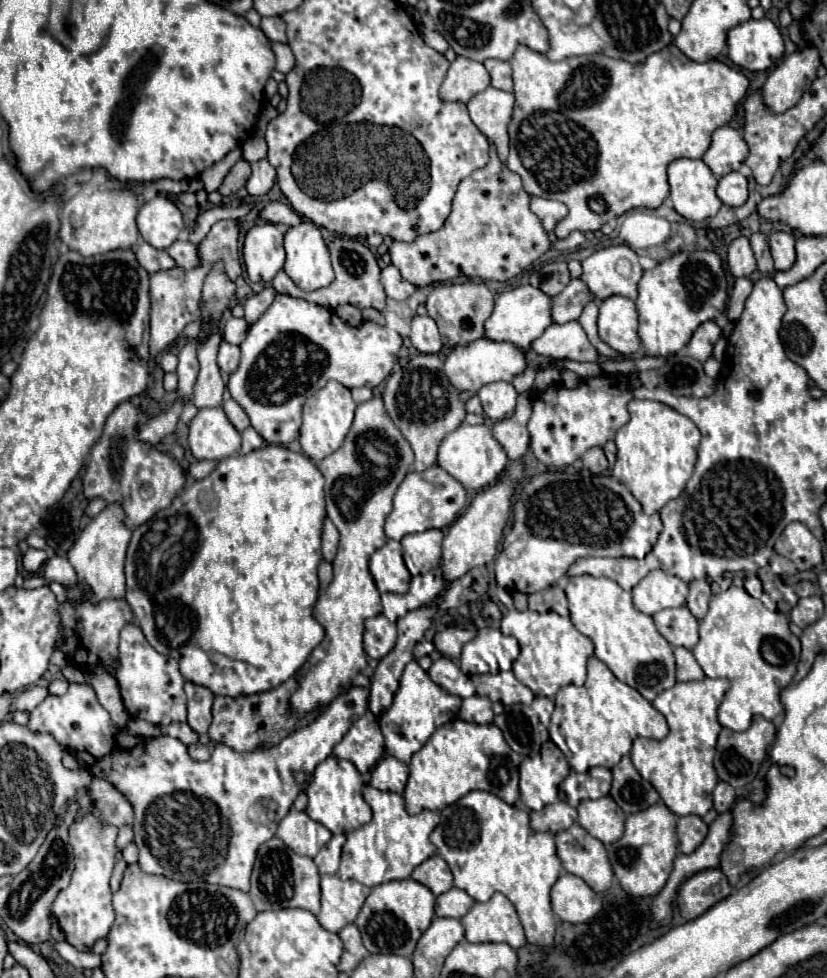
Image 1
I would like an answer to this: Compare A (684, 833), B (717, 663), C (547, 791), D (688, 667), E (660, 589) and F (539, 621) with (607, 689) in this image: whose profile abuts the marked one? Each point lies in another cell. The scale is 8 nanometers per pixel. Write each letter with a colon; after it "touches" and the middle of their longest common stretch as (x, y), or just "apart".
A: apart
B: apart
C: touches (562, 752)
D: apart
E: apart
F: touches (573, 682)

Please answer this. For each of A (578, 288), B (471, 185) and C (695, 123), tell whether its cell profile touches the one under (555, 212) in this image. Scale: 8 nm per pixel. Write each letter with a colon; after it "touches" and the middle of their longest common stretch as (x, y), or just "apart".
A: apart
B: touches (536, 215)
C: touches (556, 200)

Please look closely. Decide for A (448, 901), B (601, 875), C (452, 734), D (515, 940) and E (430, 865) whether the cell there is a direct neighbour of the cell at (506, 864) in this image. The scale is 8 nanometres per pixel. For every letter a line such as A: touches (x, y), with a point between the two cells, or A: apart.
A: touches (466, 892)
B: touches (557, 854)
C: touches (483, 791)
D: touches (513, 907)
E: touches (448, 866)

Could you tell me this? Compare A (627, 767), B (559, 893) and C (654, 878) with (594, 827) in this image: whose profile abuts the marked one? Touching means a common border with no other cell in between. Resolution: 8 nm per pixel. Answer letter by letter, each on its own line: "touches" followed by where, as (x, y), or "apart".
A: touches (617, 804)
B: apart
C: touches (622, 833)

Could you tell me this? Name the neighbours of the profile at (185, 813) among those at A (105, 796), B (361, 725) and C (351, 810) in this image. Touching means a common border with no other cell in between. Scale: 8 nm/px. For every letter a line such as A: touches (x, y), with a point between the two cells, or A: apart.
A: touches (124, 796)
B: touches (347, 731)
C: touches (319, 762)

